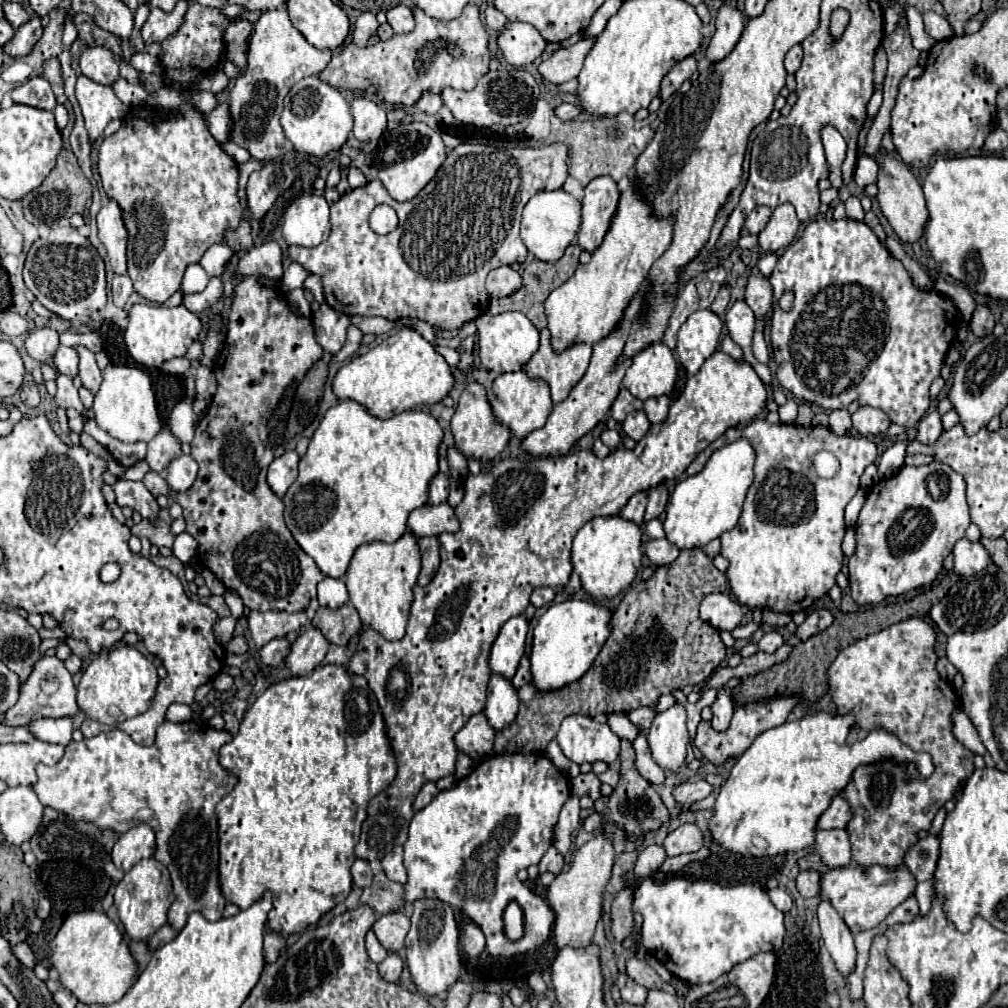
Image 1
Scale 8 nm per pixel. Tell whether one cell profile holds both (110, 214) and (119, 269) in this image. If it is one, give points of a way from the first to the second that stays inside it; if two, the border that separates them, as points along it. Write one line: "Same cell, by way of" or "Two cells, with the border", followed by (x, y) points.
Same cell, by way of (110, 242)

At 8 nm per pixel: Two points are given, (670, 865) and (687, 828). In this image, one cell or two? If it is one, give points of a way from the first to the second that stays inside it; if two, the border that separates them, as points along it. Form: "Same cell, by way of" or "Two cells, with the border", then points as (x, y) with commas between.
Two cells, with the border (668, 856), (678, 857), (684, 854), (697, 853), (700, 849), (703, 849), (705, 846)

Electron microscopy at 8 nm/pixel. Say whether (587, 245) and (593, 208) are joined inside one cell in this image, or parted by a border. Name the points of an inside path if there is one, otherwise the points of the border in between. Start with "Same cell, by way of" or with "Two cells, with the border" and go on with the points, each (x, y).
Same cell, by way of (589, 227)

